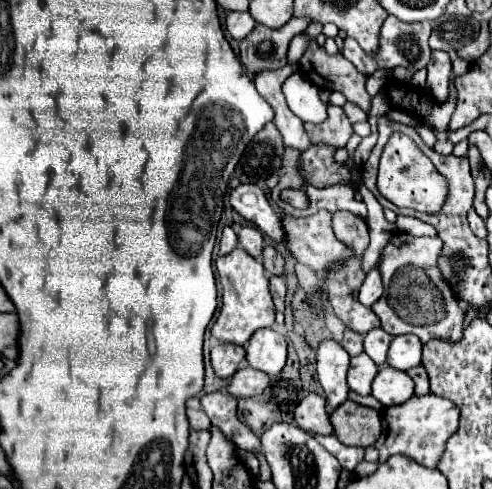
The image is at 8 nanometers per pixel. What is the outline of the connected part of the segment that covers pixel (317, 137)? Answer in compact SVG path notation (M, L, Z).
M329 106L329 118L317 126L305 126L305 132L313 144L323 142L335 148L343 148L353 134L353 126L339 106Z

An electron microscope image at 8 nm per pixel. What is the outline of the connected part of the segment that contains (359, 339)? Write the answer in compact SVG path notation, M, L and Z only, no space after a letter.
M345 330L341 346L349 352L349 356L357 356L363 352L363 334L357 334L353 330Z

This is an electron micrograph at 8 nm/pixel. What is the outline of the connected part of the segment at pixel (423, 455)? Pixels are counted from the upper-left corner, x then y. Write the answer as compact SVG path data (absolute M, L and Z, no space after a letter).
M413 396L405 404L389 406L383 410L383 436L375 444L381 454L381 462L389 456L401 454L415 460L421 466L437 468L441 454L445 452L445 442L457 432L459 426L459 408L441 396Z

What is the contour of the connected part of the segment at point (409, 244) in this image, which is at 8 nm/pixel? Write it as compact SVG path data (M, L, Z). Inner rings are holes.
M395 232L389 244L383 248L379 260L379 272L383 278L383 296L373 304L373 312L381 320L381 328L369 330L365 336L365 354L383 366L387 362L387 350L391 336L415 334L423 344L431 338L445 338L449 342L459 342L463 334L465 310L459 306L457 296L445 282L437 260L441 256L443 242L439 238L413 238L405 232ZM385 330L391 334L387 334Z

